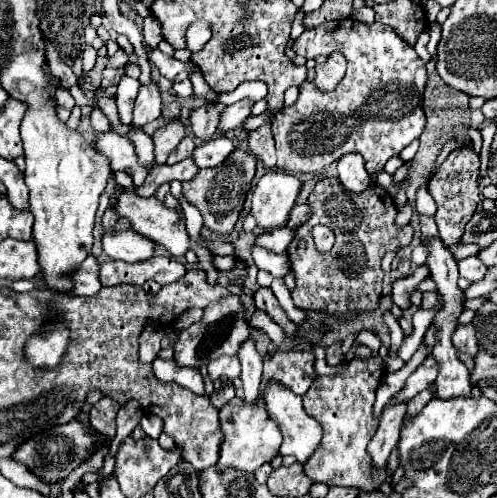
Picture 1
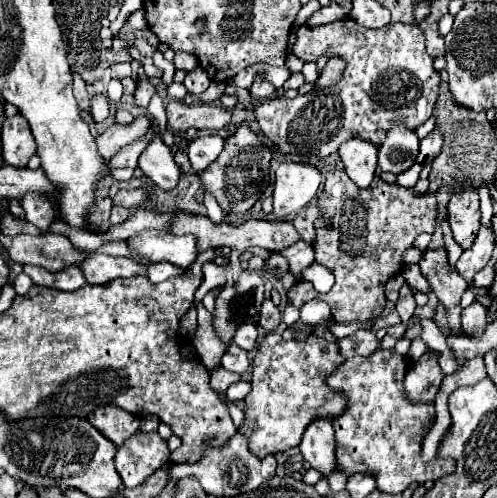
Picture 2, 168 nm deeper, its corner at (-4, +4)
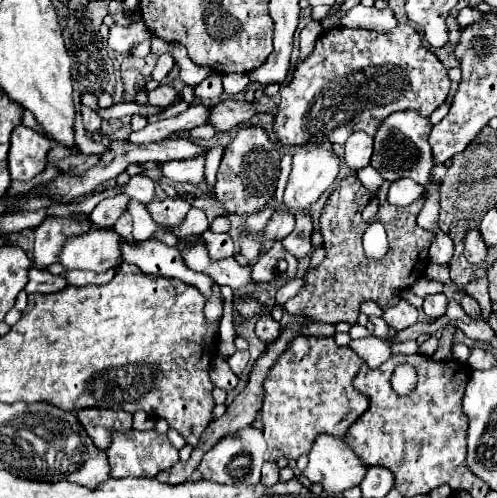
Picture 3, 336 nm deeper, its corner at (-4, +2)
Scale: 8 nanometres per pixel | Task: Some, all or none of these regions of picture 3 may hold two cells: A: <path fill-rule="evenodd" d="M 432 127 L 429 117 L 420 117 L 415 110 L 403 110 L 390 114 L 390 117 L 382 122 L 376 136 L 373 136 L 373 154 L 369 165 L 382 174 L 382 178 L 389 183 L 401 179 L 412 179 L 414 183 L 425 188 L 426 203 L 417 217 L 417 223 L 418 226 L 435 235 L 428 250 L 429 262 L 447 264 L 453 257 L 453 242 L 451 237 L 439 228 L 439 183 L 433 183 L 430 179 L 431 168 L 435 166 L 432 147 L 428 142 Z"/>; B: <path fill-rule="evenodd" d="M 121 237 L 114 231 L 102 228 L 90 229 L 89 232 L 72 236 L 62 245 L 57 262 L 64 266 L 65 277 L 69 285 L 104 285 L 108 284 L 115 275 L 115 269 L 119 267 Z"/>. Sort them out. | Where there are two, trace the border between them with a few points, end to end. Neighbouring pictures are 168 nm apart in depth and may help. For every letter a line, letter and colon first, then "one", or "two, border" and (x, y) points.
A: one
B: two, border (114, 269), (111, 267), (102, 272), (93, 272), (87, 269), (70, 269), (66, 271)

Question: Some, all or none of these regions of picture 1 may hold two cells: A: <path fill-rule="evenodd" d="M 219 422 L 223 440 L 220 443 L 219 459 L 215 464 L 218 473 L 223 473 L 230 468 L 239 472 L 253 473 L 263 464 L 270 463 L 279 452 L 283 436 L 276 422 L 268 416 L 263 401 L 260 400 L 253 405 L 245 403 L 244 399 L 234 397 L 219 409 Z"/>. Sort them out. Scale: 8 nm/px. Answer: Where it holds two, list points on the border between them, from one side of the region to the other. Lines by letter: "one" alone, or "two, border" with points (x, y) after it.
A: one

